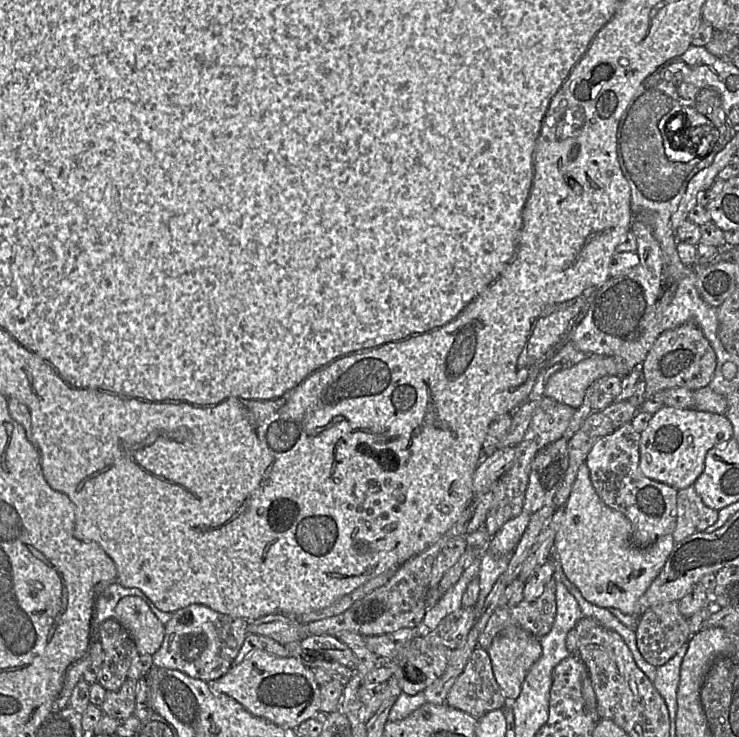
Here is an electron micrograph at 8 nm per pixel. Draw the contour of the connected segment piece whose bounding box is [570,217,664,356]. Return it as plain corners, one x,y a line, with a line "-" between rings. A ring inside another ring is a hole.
633,218
630,228
637,243
639,264
619,276
610,277
599,289
587,314
577,323
571,343
587,355
618,355
646,329
655,314
655,305
664,290
662,250
649,223

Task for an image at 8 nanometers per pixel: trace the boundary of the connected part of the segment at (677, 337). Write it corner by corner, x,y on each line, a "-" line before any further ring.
692,321
685,322
677,328
660,333
640,366
641,379
645,381
645,400
665,389
688,388
695,391
709,386
716,368
716,354
705,338
701,329

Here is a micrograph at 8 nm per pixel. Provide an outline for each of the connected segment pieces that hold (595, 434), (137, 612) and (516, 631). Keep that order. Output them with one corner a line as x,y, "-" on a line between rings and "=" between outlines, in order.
592,412
584,420
579,430
568,440
569,467
565,480
556,492
553,503
564,507
570,497
579,467
586,461
593,445
600,438
614,432
612,421
602,412
=
141,597
121,598
115,607
114,618
128,631
139,654
153,655
161,647
165,625
=
511,625
493,639
488,654
494,677
508,701
520,695
531,667
542,654
540,639
524,629

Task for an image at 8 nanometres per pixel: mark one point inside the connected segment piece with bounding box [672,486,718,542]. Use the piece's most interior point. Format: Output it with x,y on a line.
693,516

